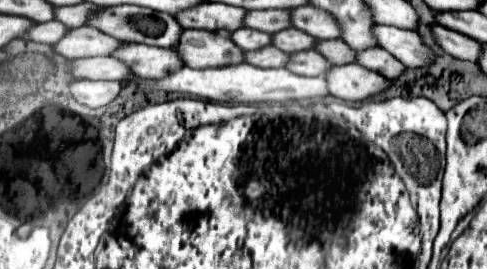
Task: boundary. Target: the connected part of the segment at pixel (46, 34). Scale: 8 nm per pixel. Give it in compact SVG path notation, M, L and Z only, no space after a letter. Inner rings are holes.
M49 21L49 23L37 23L29 33L27 33L27 41L37 41L37 43L57 43L61 41L65 35L69 33L69 27L63 25L61 21Z

